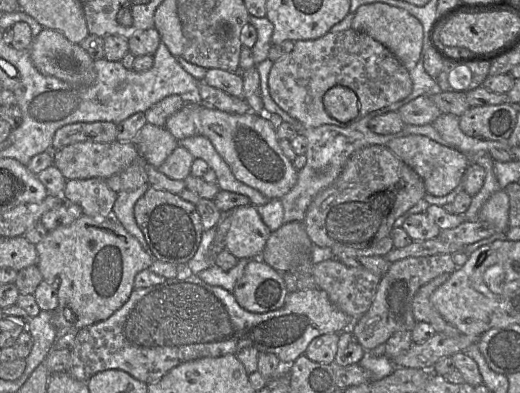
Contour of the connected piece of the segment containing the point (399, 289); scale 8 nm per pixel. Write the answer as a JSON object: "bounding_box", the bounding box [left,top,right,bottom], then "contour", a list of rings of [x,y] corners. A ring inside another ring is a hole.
{"bounding_box":[350,254,457,350],"contour":[[[451,254],[409,257],[390,263],[382,276],[369,310],[350,327],[351,333],[365,350],[372,350],[385,343],[397,331],[411,331],[417,321],[412,312],[412,301],[418,290],[443,273],[457,268]]]}

